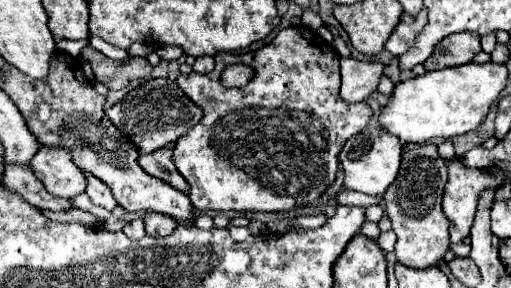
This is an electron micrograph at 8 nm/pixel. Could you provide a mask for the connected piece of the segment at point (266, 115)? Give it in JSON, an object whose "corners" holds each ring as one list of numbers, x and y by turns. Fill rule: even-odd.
{"corners":[[290,26,264,48,248,54,220,52,210,74,180,74,178,86,204,110,204,118,188,134,180,136,172,150,178,172,190,184,190,200,198,210,216,212,286,212,312,206,338,176,338,154,344,142,362,132,372,118,368,104,348,104,340,98,340,56,332,44,320,40,304,26],[232,64,252,66,254,76,242,88,226,88,220,82,224,68]]}

